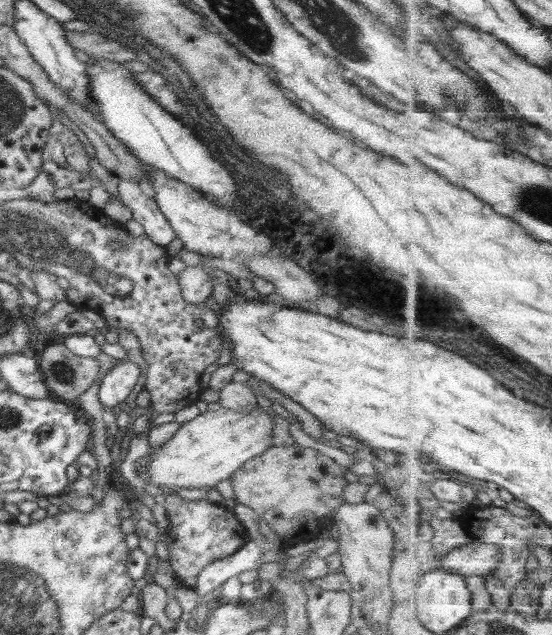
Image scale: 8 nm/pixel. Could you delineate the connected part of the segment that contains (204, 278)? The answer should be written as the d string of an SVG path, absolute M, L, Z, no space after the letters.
M186 265L186 268L178 274L178 284L184 301L192 305L205 305L212 297L214 283L206 269L201 266Z

